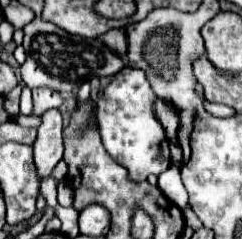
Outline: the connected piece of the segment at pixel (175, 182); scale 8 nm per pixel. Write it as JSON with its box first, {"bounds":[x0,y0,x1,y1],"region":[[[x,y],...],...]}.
{"bounds":[158,167,188,209],"region":[[[170,167],[166,173],[158,175],[158,187],[180,209],[184,209],[188,205],[188,191],[184,189],[184,183],[182,183],[182,177],[180,177],[178,169]]]}

